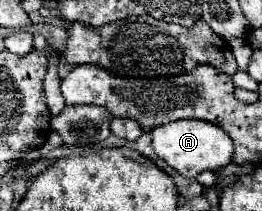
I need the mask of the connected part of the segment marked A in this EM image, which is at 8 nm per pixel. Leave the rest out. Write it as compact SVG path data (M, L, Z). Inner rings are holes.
M174 120L150 132L154 152L186 178L196 178L204 170L220 170L232 162L232 138L218 124L208 124L206 120Z

